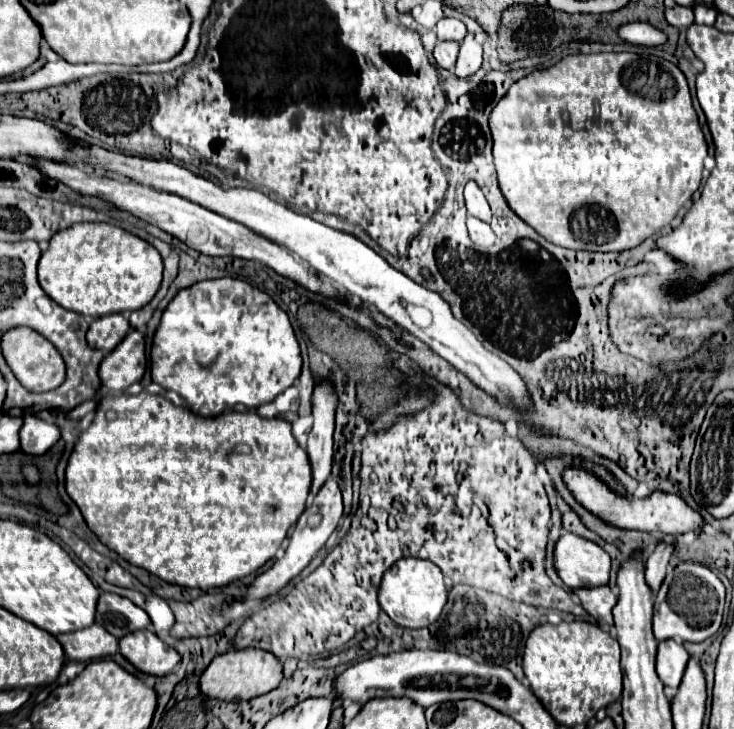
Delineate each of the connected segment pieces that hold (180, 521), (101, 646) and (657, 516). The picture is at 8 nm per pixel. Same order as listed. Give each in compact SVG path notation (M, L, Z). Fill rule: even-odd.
M139 393L135 397L131 395L105 395L103 403L99 403L99 411L95 415L95 421L87 431L81 433L79 441L75 443L75 449L71 453L67 471L65 471L65 489L69 497L77 503L81 509L87 525L99 535L99 539L113 551L117 551L125 561L131 565L143 567L149 573L161 577L167 583L175 583L181 587L197 587L201 591L225 587L237 579L243 579L251 573L255 573L259 567L263 567L275 551L281 547L281 541L287 537L289 529L297 523L299 515L305 509L307 495L311 489L311 463L307 453L299 447L291 433L291 423L285 419L263 419L253 411L229 411L215 417L201 417L195 415L191 409L175 407L171 401L167 401L161 395L149 395ZM237 443L245 443L251 447L249 455L237 455L233 447Z
M97 623L87 629L63 633L57 639L65 655L75 661L103 659L113 657L117 653L117 639L113 635L107 635L107 631L103 631L103 627L99 627Z
M565 467L563 469L563 481L571 495L597 519L601 519L607 525L619 527L619 529L639 529L639 531L661 531L667 535L681 535L687 531L697 531L701 523L701 515L689 507L683 497L675 493L663 493L653 491L649 497L643 499L631 499L629 495L621 495L613 491L605 481L601 481L595 473L583 469L583 467Z

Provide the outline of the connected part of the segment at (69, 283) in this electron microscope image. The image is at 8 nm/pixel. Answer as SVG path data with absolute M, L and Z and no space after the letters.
M77 223L53 235L49 249L39 259L39 283L61 307L103 317L109 313L137 311L157 293L163 275L161 255L147 241L105 223Z

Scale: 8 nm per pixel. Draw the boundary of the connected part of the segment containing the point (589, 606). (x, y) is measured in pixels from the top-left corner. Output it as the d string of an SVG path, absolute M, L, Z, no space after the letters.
M599 585L599 587L591 587L591 589L579 587L579 589L573 589L573 593L579 597L581 607L589 615L593 615L601 623L613 625L611 609L617 603L617 597L611 593L611 589L607 585Z

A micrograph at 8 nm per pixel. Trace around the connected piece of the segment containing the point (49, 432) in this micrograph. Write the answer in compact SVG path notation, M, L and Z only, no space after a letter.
M27 415L23 419L21 429L21 449L29 455L47 453L61 439L61 429L55 423L47 423L37 419L35 415Z

